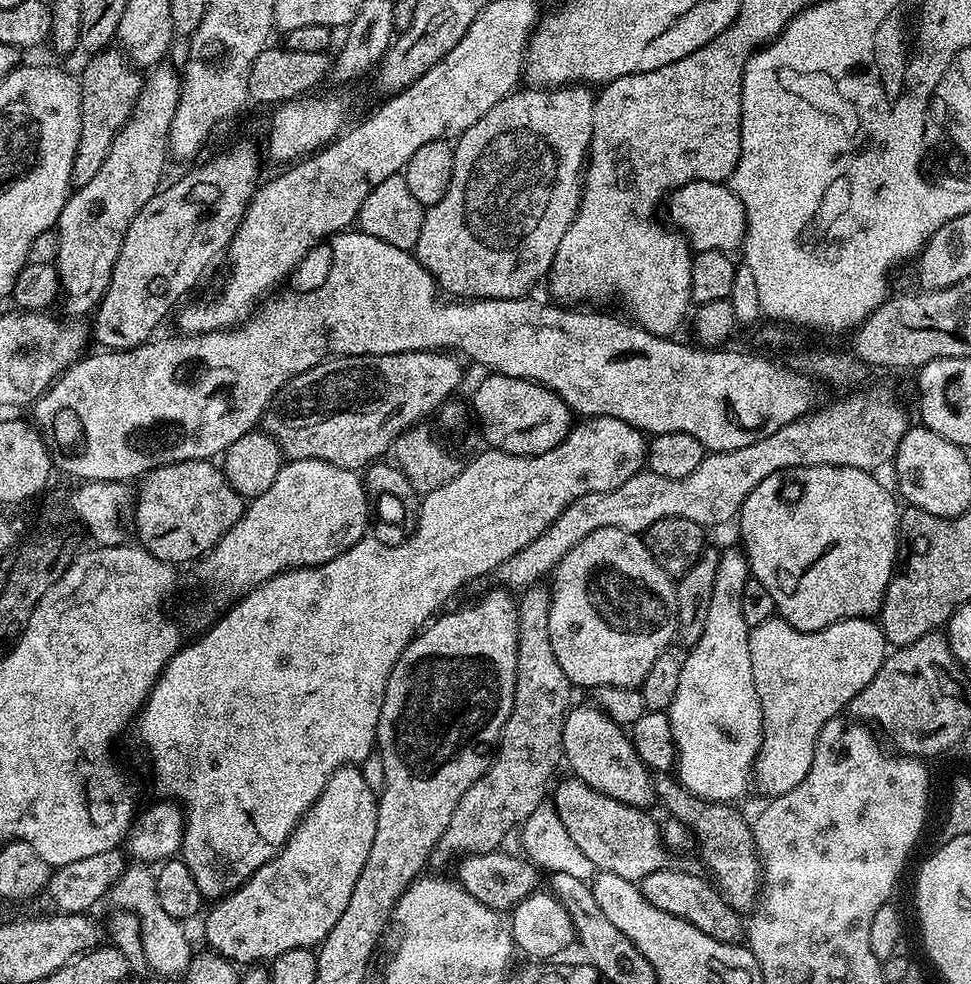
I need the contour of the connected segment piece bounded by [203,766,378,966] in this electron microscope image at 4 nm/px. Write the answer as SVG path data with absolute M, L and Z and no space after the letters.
M359 767L339 768L282 851L241 888L207 909L208 917L207 912L203 917L205 945L237 966L256 966L288 950L315 949L323 944L334 930L334 922L342 918L342 910L354 894L354 882L366 866L370 846L374 846L377 803L377 793L366 786Z

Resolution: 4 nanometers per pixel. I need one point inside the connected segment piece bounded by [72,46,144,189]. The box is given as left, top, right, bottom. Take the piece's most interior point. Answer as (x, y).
(109, 87)

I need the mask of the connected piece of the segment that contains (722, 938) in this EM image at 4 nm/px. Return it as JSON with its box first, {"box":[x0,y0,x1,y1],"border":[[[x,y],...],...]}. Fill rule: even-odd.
{"box":[638,866,746,944],"border":[[[670,866],[663,868],[654,874],[646,874],[646,878],[638,882],[639,890],[646,898],[646,902],[650,902],[650,906],[656,906],[658,910],[666,910],[666,914],[674,914],[690,922],[690,926],[702,930],[702,934],[718,942],[740,944],[746,936],[745,921],[740,921],[743,920],[741,915],[733,911],[731,906],[721,898],[715,884],[707,879],[704,881],[690,872],[673,870],[674,868]]]}

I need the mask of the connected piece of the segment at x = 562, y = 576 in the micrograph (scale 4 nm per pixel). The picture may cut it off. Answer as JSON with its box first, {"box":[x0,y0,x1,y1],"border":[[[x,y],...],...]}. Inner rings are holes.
{"box":[550,528,676,690],"border":[[[603,528],[594,530],[594,534],[586,534],[566,558],[554,570],[554,575],[550,580],[550,591],[552,601],[550,602],[550,646],[554,646],[554,658],[558,658],[558,666],[566,674],[566,678],[574,685],[580,684],[589,690],[598,688],[613,688],[620,686],[622,688],[639,688],[640,684],[646,678],[646,670],[654,666],[654,658],[662,654],[669,644],[676,640],[676,590],[674,587],[673,577],[667,576],[666,573],[654,562],[650,550],[644,545],[643,539],[637,533],[627,532],[621,528]]]}

